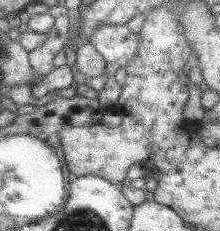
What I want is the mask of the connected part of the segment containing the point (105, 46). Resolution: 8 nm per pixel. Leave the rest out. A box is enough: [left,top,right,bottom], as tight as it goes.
[90,24,139,67]

